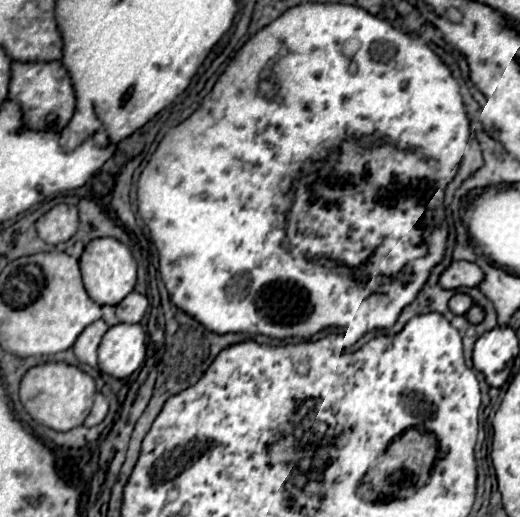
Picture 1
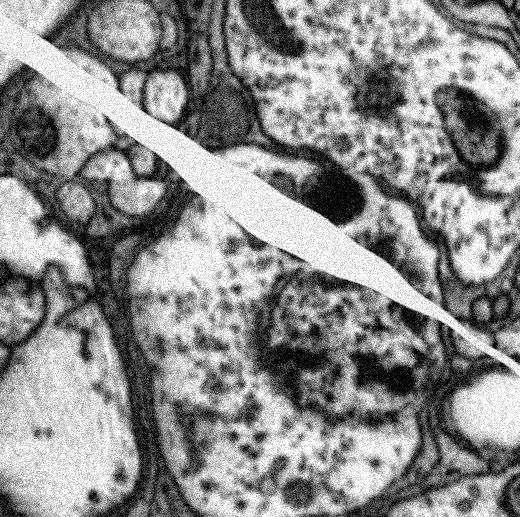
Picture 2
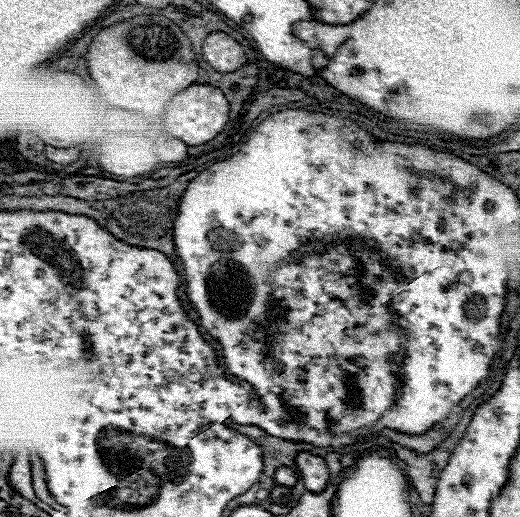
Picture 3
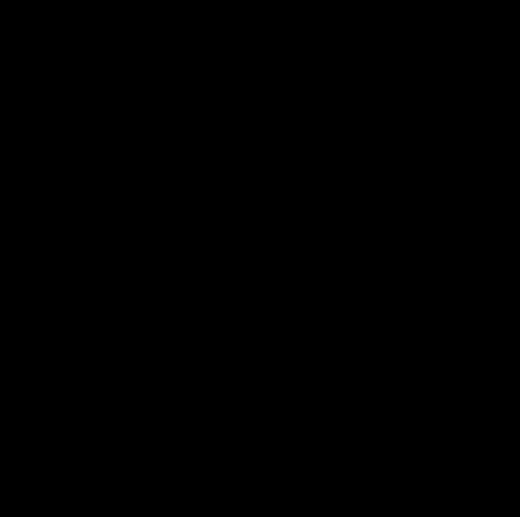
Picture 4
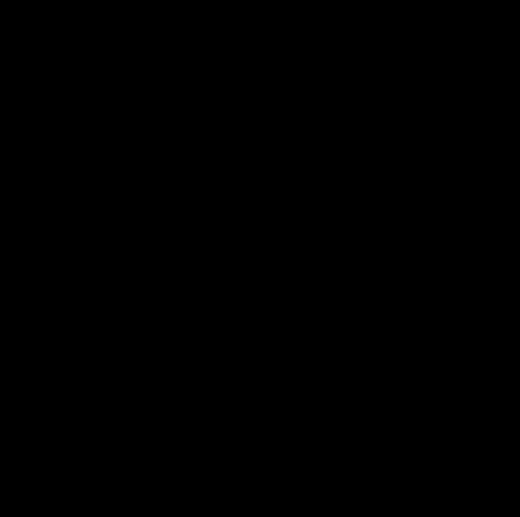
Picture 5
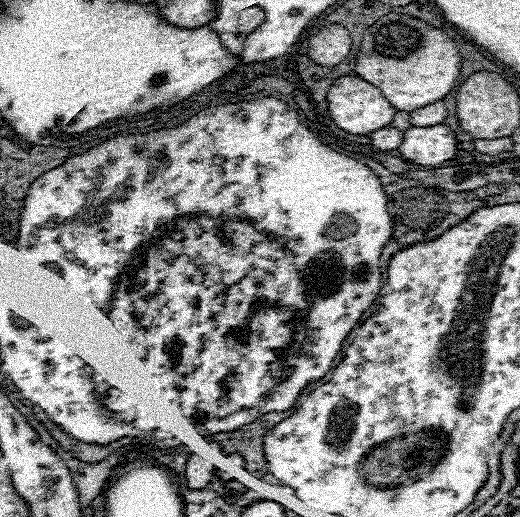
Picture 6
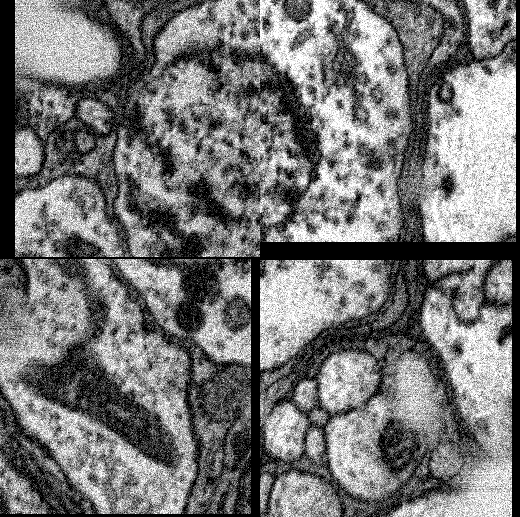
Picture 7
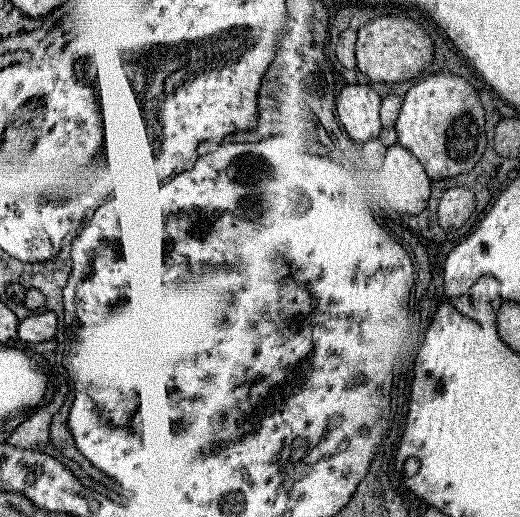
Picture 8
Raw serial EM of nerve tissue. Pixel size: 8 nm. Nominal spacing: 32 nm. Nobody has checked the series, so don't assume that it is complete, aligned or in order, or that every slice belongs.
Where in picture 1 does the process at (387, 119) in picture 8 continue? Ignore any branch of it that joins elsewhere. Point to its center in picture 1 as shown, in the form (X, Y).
(87, 348)

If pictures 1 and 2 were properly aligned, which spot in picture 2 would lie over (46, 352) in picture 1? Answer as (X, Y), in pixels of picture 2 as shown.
(97, 62)

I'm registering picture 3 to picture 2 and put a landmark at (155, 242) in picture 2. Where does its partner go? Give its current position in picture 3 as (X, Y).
(252, 136)

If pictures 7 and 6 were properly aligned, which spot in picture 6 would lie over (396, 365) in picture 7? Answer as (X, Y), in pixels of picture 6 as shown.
(327, 66)

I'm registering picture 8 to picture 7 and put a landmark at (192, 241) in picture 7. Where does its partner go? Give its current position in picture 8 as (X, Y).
(197, 235)

